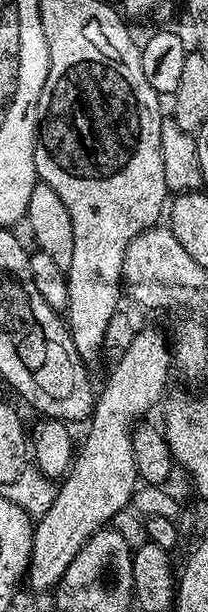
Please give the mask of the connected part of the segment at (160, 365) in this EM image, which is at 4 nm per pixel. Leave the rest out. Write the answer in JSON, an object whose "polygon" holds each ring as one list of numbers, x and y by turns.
{"polygon":[[139,328,113,364,110,379,97,394,86,442,68,470,70,478,57,486,52,507,34,525,28,582,38,593,53,590,61,582,72,559,89,542,86,540,131,504,140,481,133,461,132,423,145,418,145,413,163,398,166,376,172,373,167,334,165,337,158,329]]}

